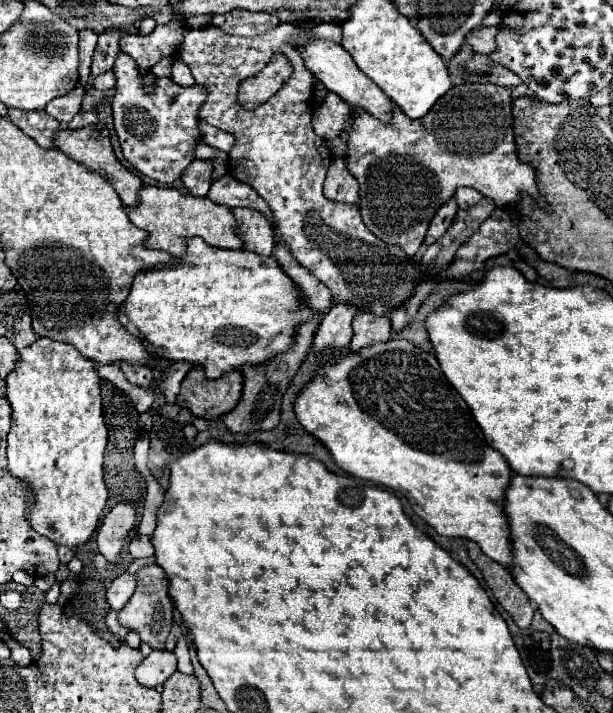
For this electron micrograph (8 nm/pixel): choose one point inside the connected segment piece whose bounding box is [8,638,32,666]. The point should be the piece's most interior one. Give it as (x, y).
(20, 655)

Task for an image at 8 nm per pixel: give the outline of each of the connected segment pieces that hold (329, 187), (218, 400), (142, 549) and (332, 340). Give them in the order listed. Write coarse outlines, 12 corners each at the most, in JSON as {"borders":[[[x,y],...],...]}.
{"borders":[[[334,158],[324,196],[356,202],[360,186],[346,160]],[[194,366],[180,384],[178,406],[216,420],[238,404],[240,370],[218,380]],[[136,536],[130,542],[134,558],[154,554],[150,536]],[[334,304],[320,320],[310,352],[342,350],[356,308]]]}

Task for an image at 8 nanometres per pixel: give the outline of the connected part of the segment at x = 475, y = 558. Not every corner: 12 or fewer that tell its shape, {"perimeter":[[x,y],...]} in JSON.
{"perimeter":[[476,542],[472,562],[482,570],[500,606],[520,628],[528,628],[534,608],[512,572],[492,562]]}

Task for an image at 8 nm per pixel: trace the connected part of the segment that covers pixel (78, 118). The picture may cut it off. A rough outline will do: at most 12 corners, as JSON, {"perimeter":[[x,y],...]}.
{"perimeter":[[80,112],[66,124],[68,130],[80,130],[98,122],[94,112]]}

